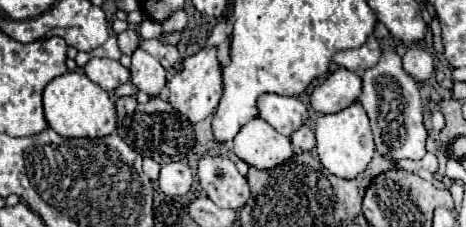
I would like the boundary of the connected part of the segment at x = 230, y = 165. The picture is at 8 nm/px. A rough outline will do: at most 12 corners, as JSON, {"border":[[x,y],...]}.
{"border":[[201,157],[199,181],[219,207],[239,211],[251,197],[229,157]]}

